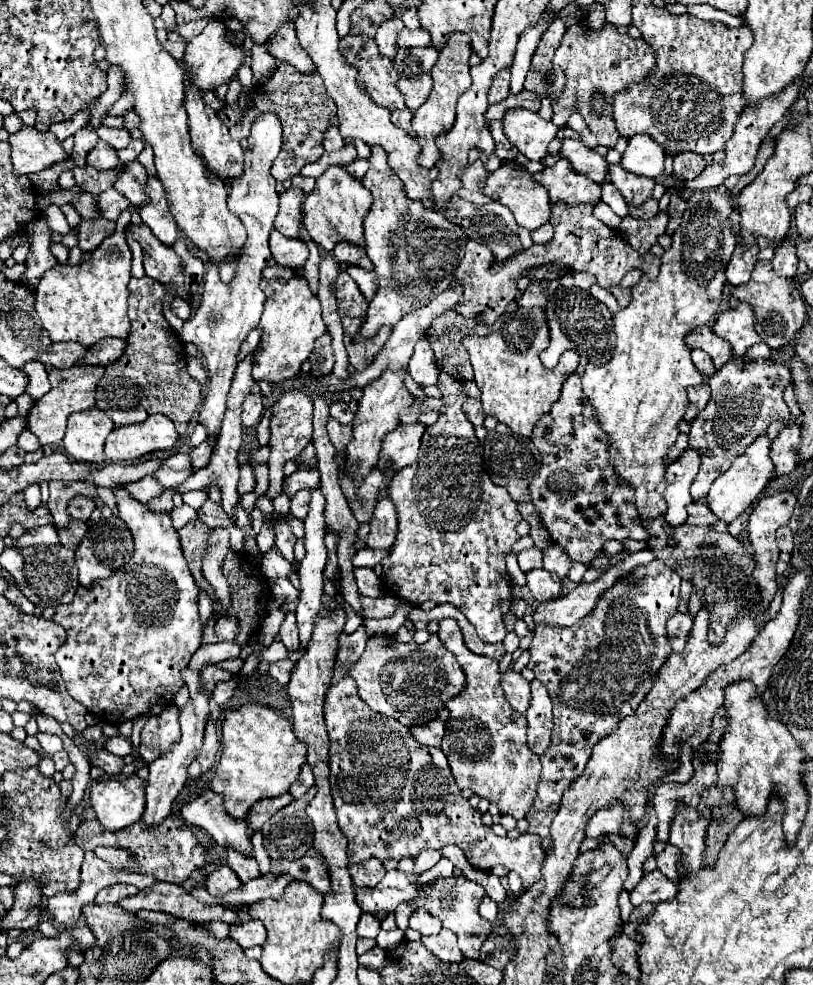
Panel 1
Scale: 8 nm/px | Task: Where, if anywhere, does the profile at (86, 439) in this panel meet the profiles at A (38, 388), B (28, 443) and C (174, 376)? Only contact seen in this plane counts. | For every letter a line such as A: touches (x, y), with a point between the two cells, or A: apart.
A: apart
B: apart
C: touches (106, 414)

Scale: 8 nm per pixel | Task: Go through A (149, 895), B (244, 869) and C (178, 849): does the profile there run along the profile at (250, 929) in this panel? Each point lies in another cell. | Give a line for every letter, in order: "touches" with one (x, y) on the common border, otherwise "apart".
A: touches (238, 918)
B: apart
C: apart

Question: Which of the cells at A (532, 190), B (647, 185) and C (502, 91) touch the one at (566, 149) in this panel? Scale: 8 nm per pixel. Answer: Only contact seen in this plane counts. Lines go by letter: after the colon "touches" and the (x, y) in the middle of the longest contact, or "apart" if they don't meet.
A: apart
B: touches (607, 172)
C: apart

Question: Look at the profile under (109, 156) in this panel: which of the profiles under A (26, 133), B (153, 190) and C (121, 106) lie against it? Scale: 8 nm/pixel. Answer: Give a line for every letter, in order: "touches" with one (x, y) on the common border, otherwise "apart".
A: apart
B: apart
C: apart

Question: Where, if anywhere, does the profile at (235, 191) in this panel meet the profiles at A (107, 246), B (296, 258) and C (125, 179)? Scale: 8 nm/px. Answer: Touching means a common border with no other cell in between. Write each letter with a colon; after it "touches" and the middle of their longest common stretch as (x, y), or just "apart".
A: apart
B: touches (269, 244)
C: apart

